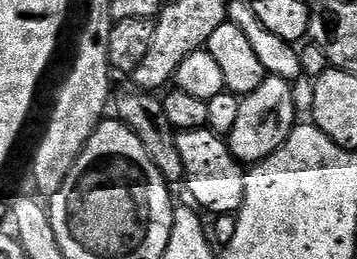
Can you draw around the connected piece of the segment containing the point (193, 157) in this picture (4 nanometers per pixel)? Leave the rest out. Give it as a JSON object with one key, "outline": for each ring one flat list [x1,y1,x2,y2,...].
{"outline":[[209,129,180,131,177,134,177,153,181,153,185,188,204,212,211,211,212,216,235,215,241,209,245,201,247,171,244,164,231,156,224,136,215,135]]}

